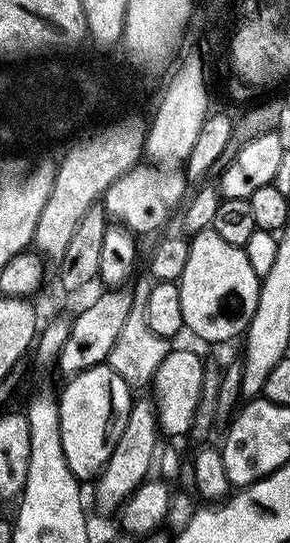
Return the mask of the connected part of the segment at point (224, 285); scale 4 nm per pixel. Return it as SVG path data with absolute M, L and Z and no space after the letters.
M213 229L203 231L191 240L189 260L178 282L182 297L182 317L189 332L192 330L204 343L232 343L239 335L240 338L247 336L248 327L254 321L254 313L258 309L262 279L254 273L245 248L230 245Z

